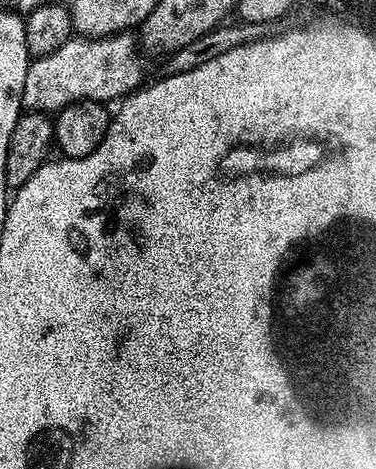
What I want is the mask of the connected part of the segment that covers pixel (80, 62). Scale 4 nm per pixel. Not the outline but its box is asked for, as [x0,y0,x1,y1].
[22,33,143,113]

